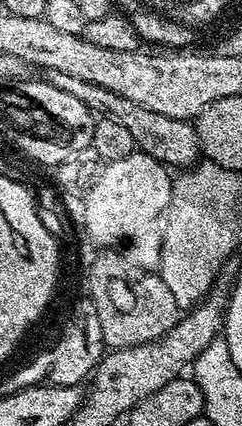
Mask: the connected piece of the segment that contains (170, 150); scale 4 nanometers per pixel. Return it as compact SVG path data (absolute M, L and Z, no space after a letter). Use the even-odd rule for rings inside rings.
M68 72L58 74L51 82L56 88L76 96L80 104L87 106L91 112L98 116L115 118L132 132L134 145L141 153L152 156L157 162L167 167L182 166L178 168L189 168L199 161L200 147L198 145L198 132L193 121L185 118L173 118L172 116L160 116L160 112L152 112L136 100L128 100L128 96L120 96L112 92L112 88L100 88L100 84L92 84L88 80L79 80L76 76L68 76Z

